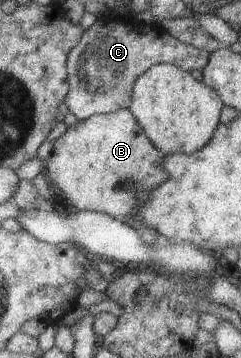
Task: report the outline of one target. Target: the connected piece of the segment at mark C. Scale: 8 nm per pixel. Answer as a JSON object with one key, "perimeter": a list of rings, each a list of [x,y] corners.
{"perimeter":[[[96,17],[95,22],[82,30],[80,39],[78,43],[70,51],[68,51],[67,60],[66,60],[66,71],[67,71],[67,82],[69,83],[69,90],[65,97],[65,102],[69,112],[74,115],[74,117],[78,121],[86,120],[87,117],[90,117],[94,114],[111,114],[115,111],[122,110],[123,108],[128,108],[130,102],[132,101],[132,86],[137,77],[140,77],[152,64],[170,64],[176,67],[179,67],[182,71],[191,72],[194,69],[202,69],[207,62],[207,57],[209,56],[209,52],[186,45],[177,39],[174,39],[164,28],[158,26],[157,24],[147,23],[142,29],[138,29],[138,27],[134,27],[134,25],[126,25],[126,22],[134,22],[126,21],[126,18],[118,19],[118,17],[112,19],[108,18],[108,21],[104,21],[103,17]]]}

